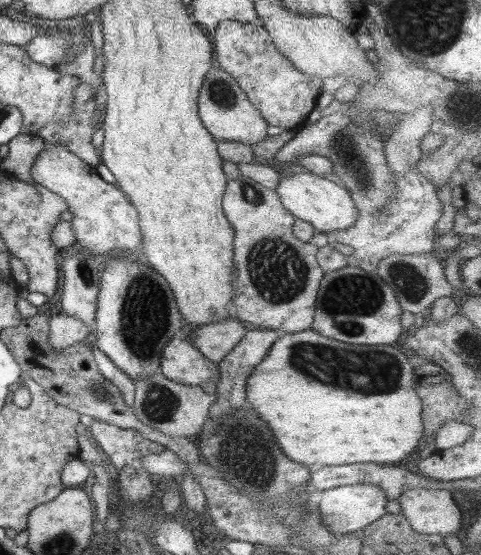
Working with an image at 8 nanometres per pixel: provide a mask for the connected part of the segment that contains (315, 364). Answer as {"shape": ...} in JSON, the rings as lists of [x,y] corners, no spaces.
{"shape":[[[313,330],[293,332],[292,334],[283,334],[278,337],[257,365],[254,365],[245,378],[245,399],[249,403],[248,409],[251,409],[271,431],[275,443],[281,447],[281,451],[293,459],[295,463],[301,465],[319,465],[327,466],[345,466],[353,463],[359,464],[390,464],[405,459],[407,455],[420,443],[423,435],[422,421],[420,416],[421,402],[414,390],[415,373],[412,364],[407,355],[397,347],[387,347],[387,345],[359,346],[350,343],[338,342],[334,339],[320,336]]]}

